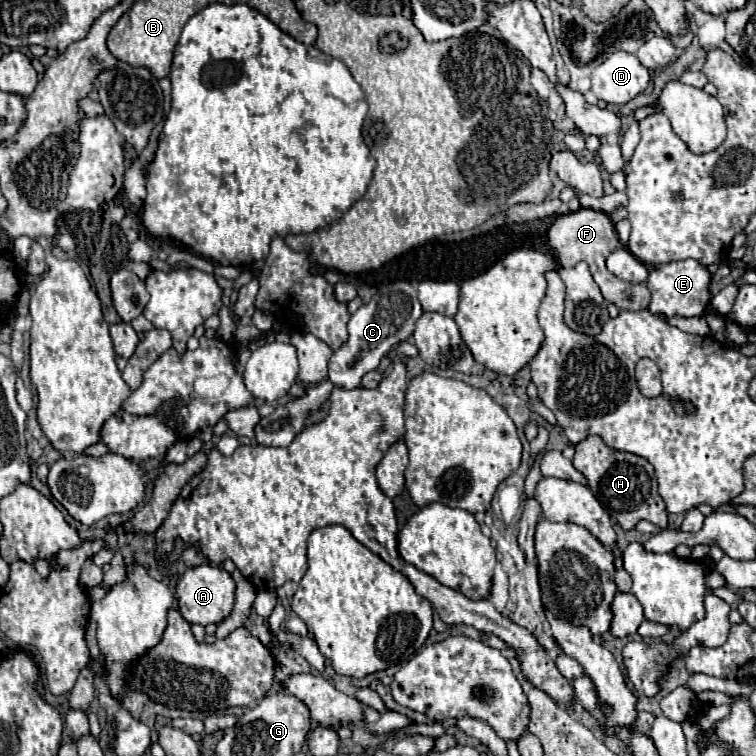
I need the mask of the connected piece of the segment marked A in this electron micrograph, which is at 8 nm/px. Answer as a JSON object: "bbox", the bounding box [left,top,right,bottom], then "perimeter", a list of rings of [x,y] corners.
{"bbox":[176,564,236,626],"perimeter":[[[200,564],[196,568],[186,570],[186,574],[176,584],[178,610],[190,624],[200,624],[200,626],[222,624],[234,608],[234,590],[236,590],[234,580],[222,566]]]}

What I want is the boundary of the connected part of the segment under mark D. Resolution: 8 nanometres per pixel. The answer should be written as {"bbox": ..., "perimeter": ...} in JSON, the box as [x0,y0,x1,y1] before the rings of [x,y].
{"bbox":[592,52,650,106],"perimeter":[[[614,52],[592,72],[592,92],[600,100],[616,106],[622,106],[644,92],[648,82],[650,72],[628,52]]]}

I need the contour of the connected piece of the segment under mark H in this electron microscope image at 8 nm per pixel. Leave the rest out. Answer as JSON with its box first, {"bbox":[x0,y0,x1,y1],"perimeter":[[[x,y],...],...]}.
{"bbox":[574,436,668,530],"perimeter":[[[588,436],[574,448],[574,468],[584,474],[584,478],[588,480],[588,488],[594,492],[602,508],[616,520],[616,524],[620,524],[624,530],[634,530],[640,520],[654,522],[660,530],[668,526],[666,506],[656,492],[656,480],[650,474],[648,460],[630,452],[612,450],[602,442],[600,436]]]}

